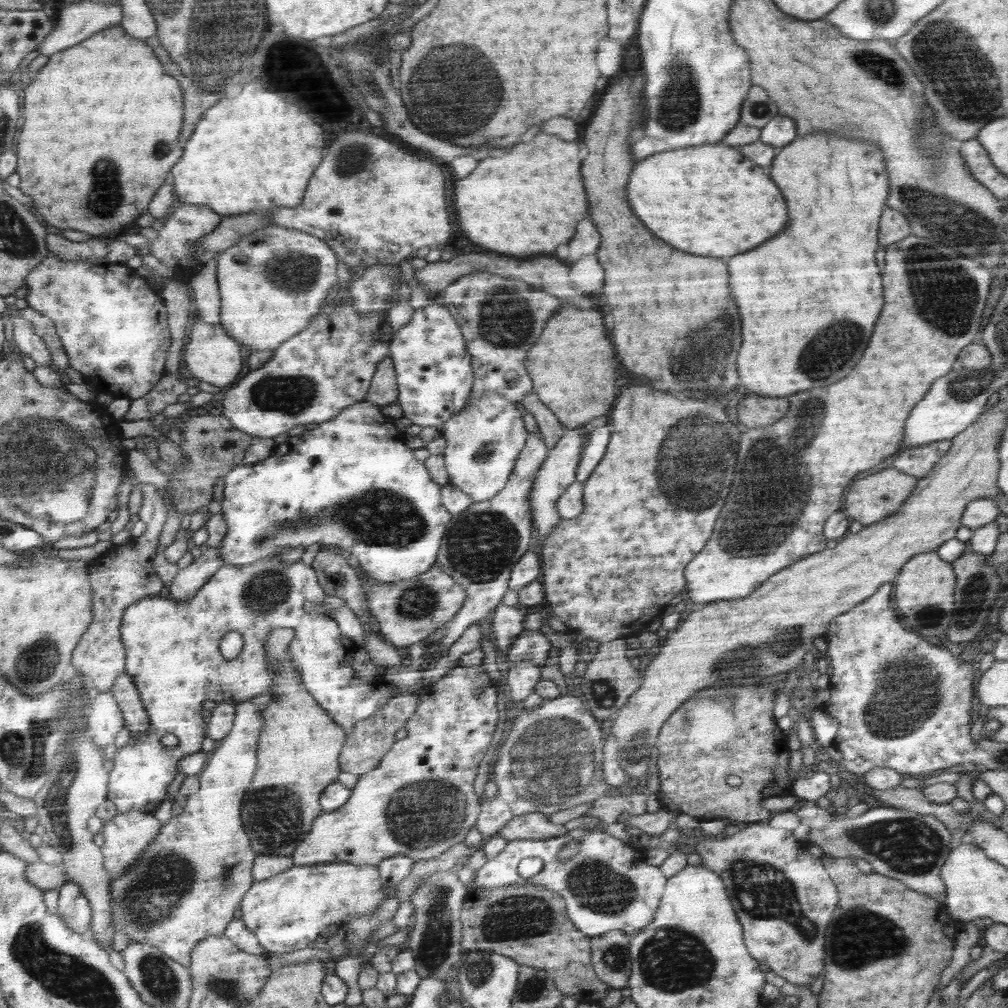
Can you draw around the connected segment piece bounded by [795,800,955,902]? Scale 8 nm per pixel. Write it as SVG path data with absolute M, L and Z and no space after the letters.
M806 800L795 813L802 824L810 827L808 841L820 846L824 854L836 858L862 858L872 864L874 873L899 879L912 890L923 892L938 902L946 900L945 884L939 874L955 841L951 831L935 816L881 804L852 819L844 815L833 818L826 809Z

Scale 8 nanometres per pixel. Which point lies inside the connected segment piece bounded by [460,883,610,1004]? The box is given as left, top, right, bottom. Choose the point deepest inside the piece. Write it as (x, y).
(528, 923)

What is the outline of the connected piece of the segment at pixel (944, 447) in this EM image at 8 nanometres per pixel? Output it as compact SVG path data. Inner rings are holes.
M943 440L906 449L897 454L891 466L917 479L924 478L933 470L934 465L950 450L950 447L951 440Z

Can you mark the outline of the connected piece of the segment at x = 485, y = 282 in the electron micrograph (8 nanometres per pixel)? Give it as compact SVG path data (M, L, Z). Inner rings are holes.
M474 272L456 279L440 294L433 295L432 302L447 307L456 318L456 322L464 326L463 337L468 338L467 353L472 354L471 365L476 366L476 394L469 396L468 403L477 401L484 393L501 394L512 402L518 402L532 392L534 382L524 366L526 352L538 340L546 320L558 312L560 308L558 298L554 298L552 294L544 290L528 290L528 282L516 280L516 278L496 276L488 272Z

